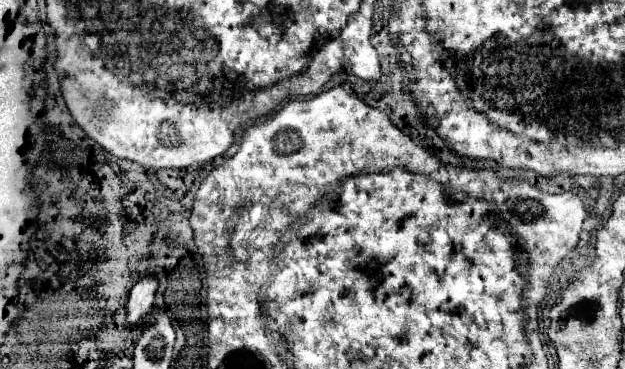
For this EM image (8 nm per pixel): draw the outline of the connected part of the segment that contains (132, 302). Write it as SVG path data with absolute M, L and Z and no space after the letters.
M152 274L142 276L128 298L128 322L136 324L138 320L142 320L152 308L154 308L154 300L156 300L156 290L158 290L158 280Z

